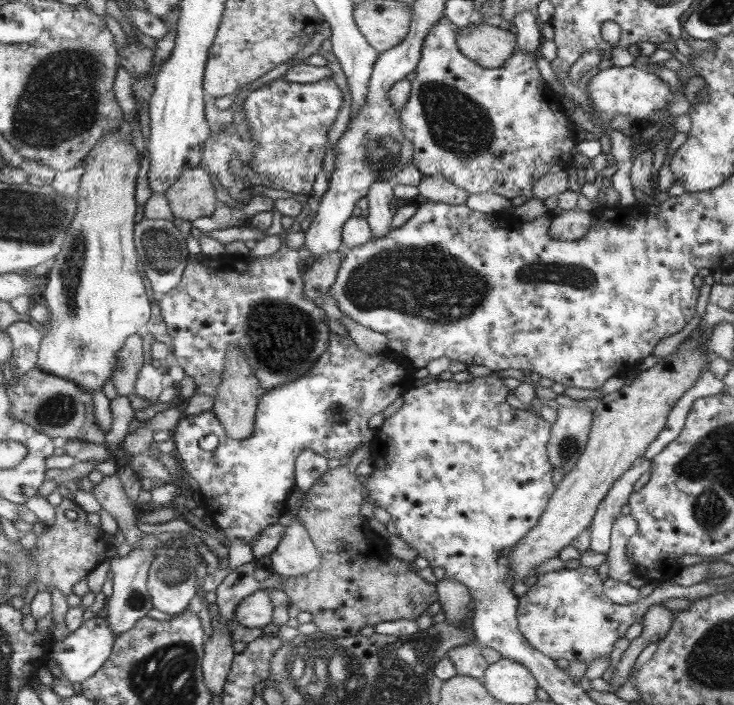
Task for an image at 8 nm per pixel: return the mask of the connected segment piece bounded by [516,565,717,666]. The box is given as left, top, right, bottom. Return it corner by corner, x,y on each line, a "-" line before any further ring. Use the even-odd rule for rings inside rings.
581,565
575,569
563,568
553,573
538,575
536,580
519,599
516,619
521,634
527,639
529,646
553,661
563,659
581,662
587,666
597,657
610,657
615,642
624,638
629,626
641,622
649,606
662,604
670,598
693,602
715,594
717,590
717,586
708,586
705,582
685,587
672,580
665,580
650,589
643,600
617,605
603,594
604,580
597,575
594,568

